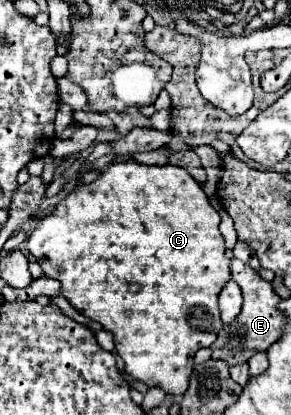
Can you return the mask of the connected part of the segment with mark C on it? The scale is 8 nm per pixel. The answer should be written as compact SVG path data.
M127 159L127 161L107 165L93 183L77 185L55 207L55 211L51 215L43 217L37 223L37 227L29 235L27 249L37 259L37 263L43 267L45 275L51 279L57 279L61 283L61 295L77 311L83 313L85 317L93 319L93 321L99 321L103 325L103 329L113 335L115 351L125 361L125 371L131 377L135 377L137 381L143 381L147 387L159 387L165 393L173 395L175 399L181 399L183 393L187 391L187 385L189 385L195 353L201 347L211 347L211 343L217 339L219 329L223 327L223 321L219 317L219 307L217 307L217 295L223 289L223 285L231 279L231 273L229 273L229 259L225 257L225 243L223 243L223 237L219 233L219 223L221 223L219 213L211 207L205 191L191 175L187 175L187 171L183 171L181 167L175 167L175 165L157 167L157 165L141 165L135 159Z

